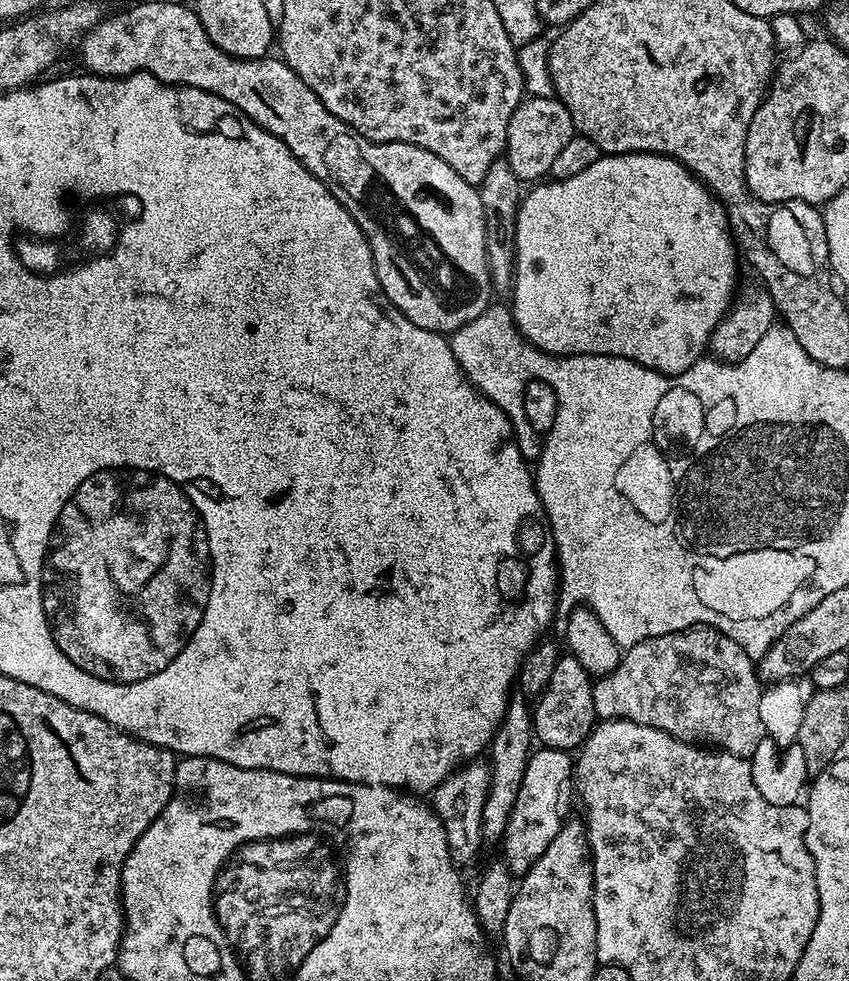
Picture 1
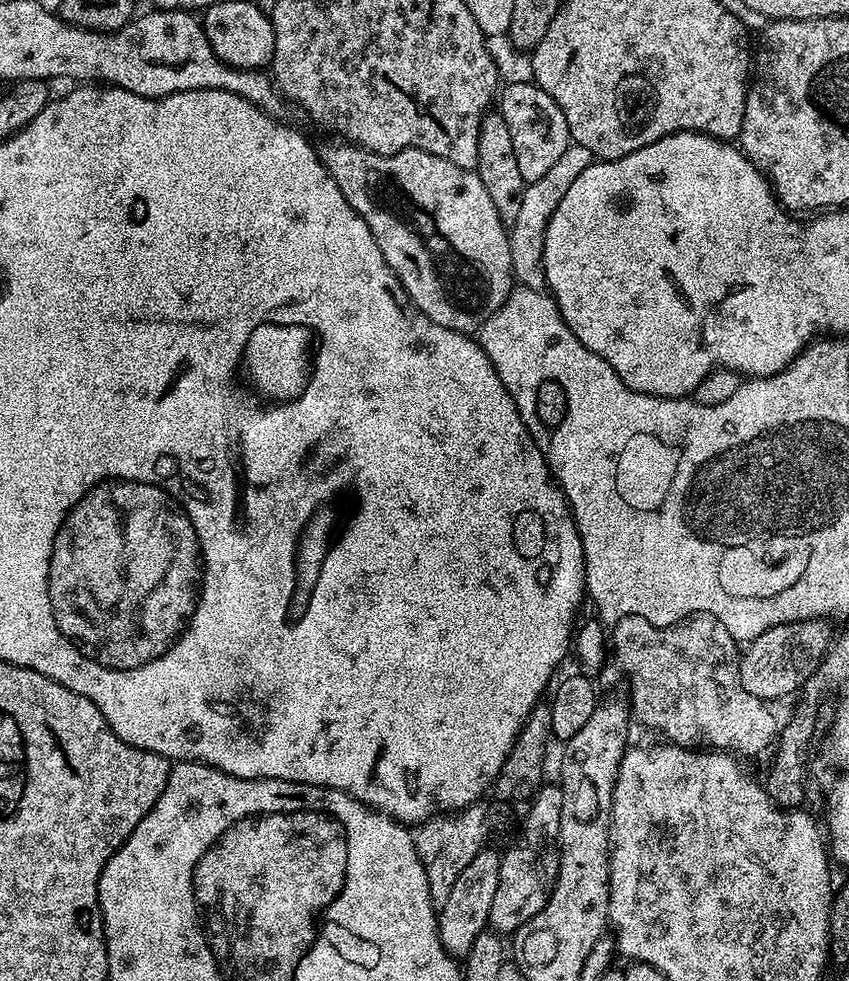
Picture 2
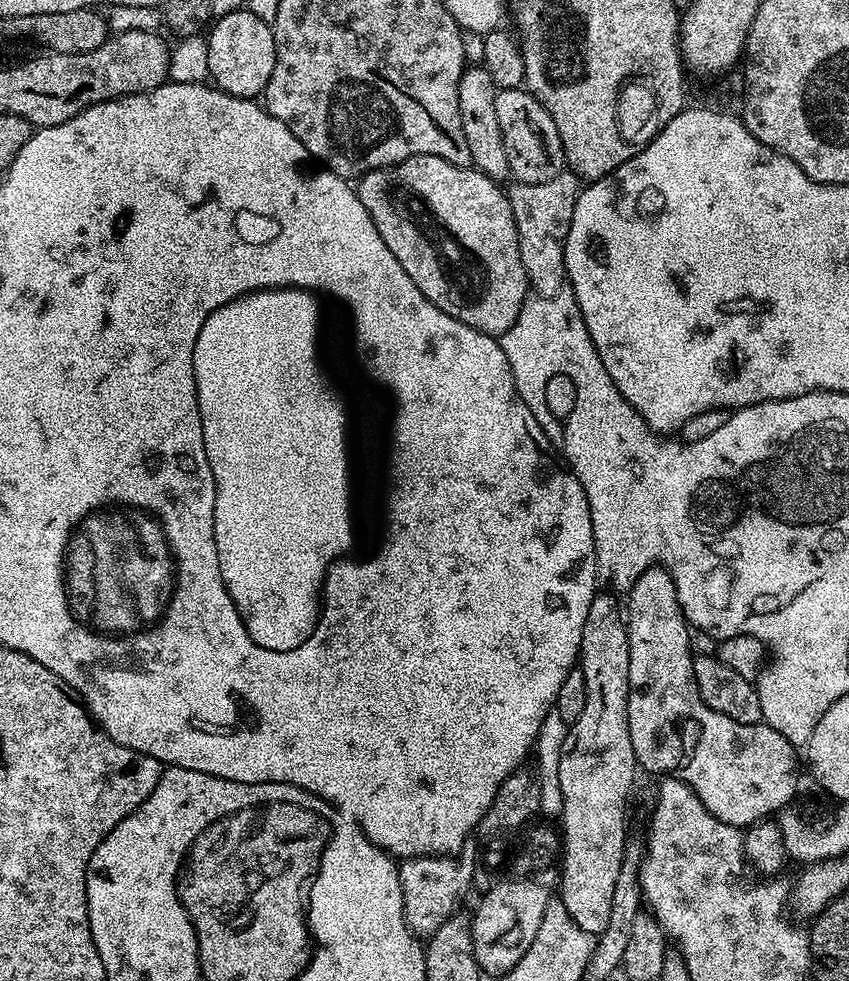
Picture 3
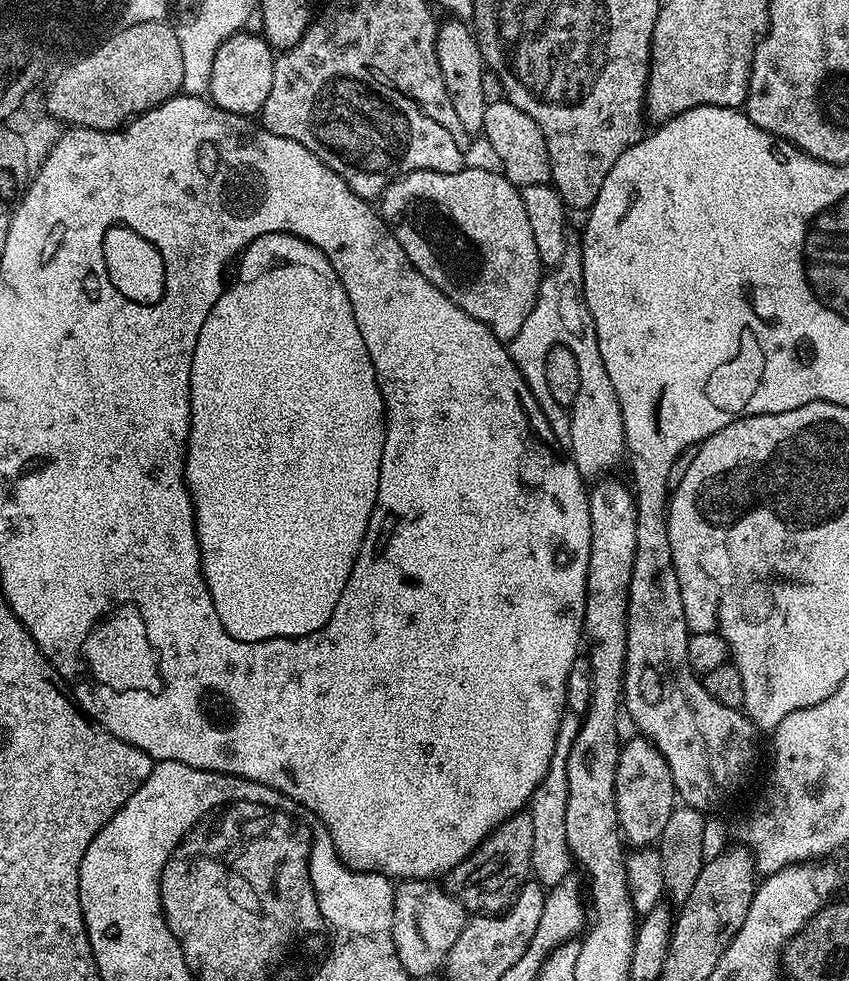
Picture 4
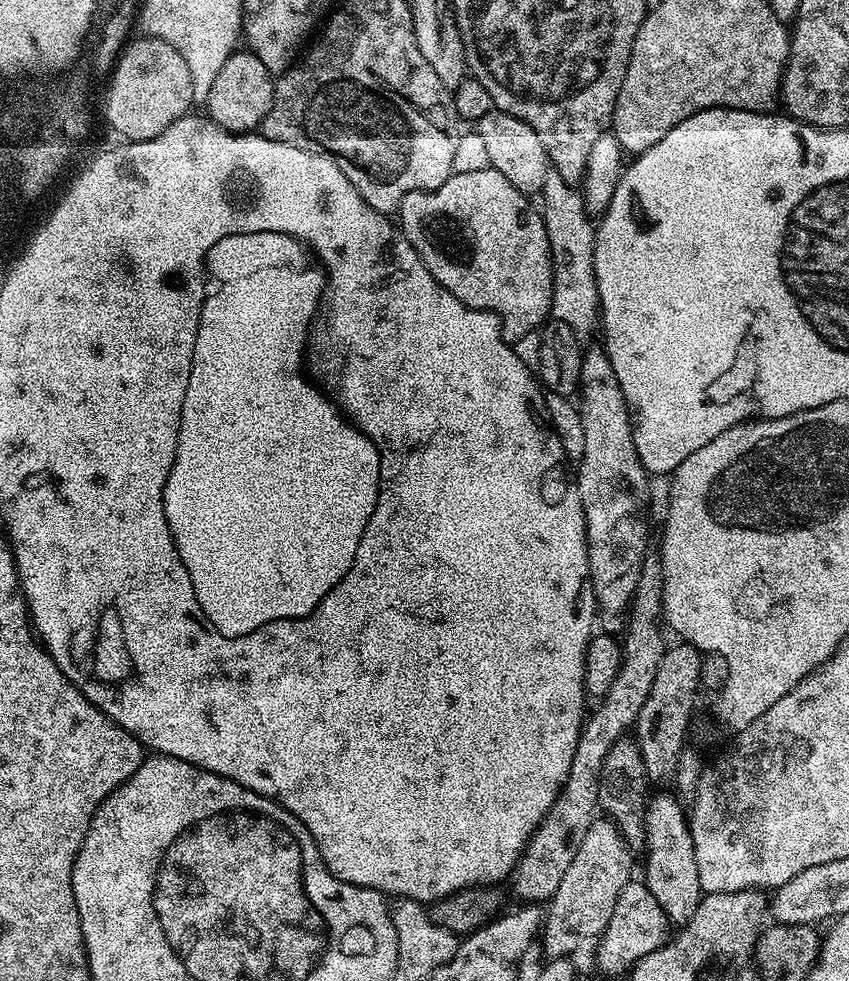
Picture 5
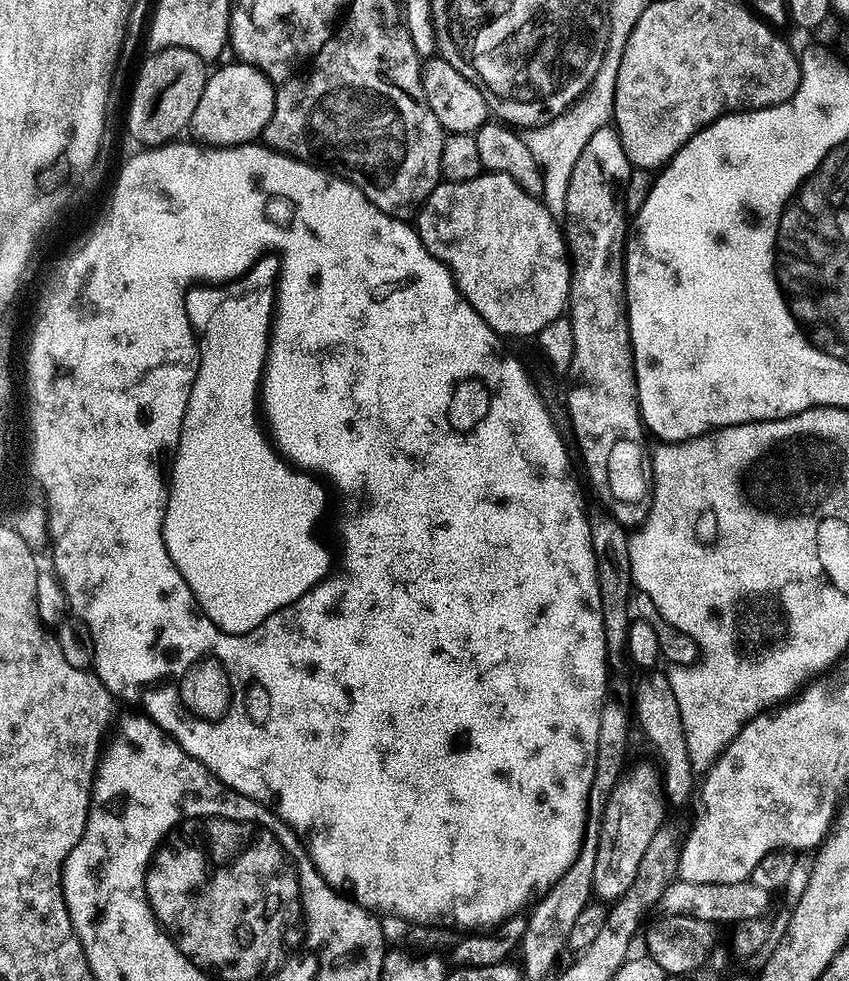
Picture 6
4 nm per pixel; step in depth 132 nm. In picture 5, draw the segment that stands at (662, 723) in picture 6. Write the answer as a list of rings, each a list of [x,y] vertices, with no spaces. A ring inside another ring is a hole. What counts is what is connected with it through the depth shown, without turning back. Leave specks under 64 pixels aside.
[[[671,793],[652,796],[647,801],[644,826],[646,834],[644,883],[668,915],[669,925],[682,926],[690,922],[690,918],[694,918],[694,910],[698,910],[698,902],[704,895],[698,879],[693,836],[685,807]]]

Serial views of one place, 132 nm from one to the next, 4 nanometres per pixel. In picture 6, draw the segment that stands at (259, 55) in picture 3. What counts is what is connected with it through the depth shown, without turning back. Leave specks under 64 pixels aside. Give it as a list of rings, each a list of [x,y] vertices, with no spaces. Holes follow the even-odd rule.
[[[231,62],[225,68],[213,71],[208,77],[206,86],[202,90],[202,98],[198,98],[198,106],[192,115],[190,132],[197,141],[208,146],[229,148],[235,144],[251,145],[259,141],[264,135],[264,127],[270,122],[270,114],[274,114],[276,88],[271,80],[261,74],[257,68],[243,62]]]

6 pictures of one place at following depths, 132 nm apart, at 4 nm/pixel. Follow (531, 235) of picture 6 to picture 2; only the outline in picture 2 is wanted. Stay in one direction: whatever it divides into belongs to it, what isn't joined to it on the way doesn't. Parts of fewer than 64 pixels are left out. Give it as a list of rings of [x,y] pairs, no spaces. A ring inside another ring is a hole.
[[[332,143],[336,144],[319,145],[320,161],[326,166],[328,173],[332,175],[332,180],[338,182],[338,190],[342,190],[346,202],[350,206],[354,206],[354,210],[358,210],[358,214],[362,214],[366,226],[370,226],[370,234],[374,234],[374,242],[378,242],[378,250],[382,250],[382,258],[386,258],[388,268],[394,270],[399,284],[404,287],[404,293],[412,299],[412,305],[422,314],[426,314],[426,318],[430,318],[430,322],[434,322],[438,326],[446,326],[450,330],[465,334],[475,333],[484,325],[486,318],[490,318],[490,314],[494,314],[504,305],[514,287],[510,242],[508,241],[509,229],[502,217],[499,216],[489,195],[486,194],[479,174],[470,168],[454,166],[454,162],[446,162],[446,158],[438,158],[426,150],[418,150],[417,148],[407,148],[401,152],[383,156],[382,154],[367,152],[365,148],[357,148],[355,144]]]

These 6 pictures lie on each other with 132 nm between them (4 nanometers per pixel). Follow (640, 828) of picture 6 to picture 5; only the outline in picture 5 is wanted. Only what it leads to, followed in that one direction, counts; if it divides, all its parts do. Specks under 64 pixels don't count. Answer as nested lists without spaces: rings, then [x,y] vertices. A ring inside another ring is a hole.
[[[596,818],[574,856],[573,862],[567,867],[558,890],[554,891],[552,899],[546,904],[546,911],[542,916],[542,952],[548,960],[557,960],[563,956],[571,957],[587,940],[595,941],[610,922],[610,914],[614,914],[614,902],[618,902],[618,894],[622,886],[626,886],[633,879],[632,857],[634,852],[628,847],[623,834],[608,818]]]

